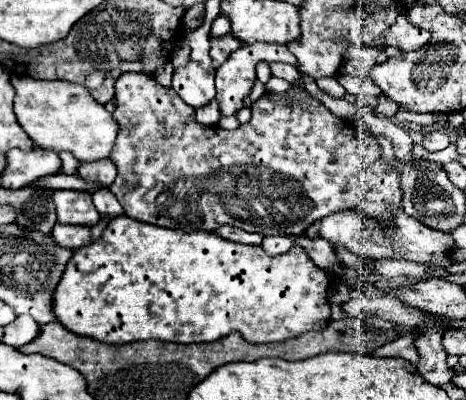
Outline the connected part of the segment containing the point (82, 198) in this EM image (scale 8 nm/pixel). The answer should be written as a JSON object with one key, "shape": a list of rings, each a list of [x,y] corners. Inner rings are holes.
{"shape":[[[54,191],[54,205],[58,223],[96,225],[100,219],[90,191]]]}

